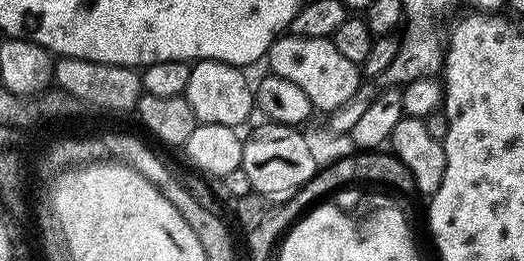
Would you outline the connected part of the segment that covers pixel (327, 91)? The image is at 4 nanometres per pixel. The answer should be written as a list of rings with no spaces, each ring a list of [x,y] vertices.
[[[282,36],[271,44],[267,55],[268,62],[268,73],[283,80],[291,80],[291,84],[303,88],[303,92],[307,92],[307,100],[311,100],[314,111],[317,112],[337,110],[350,102],[363,85],[363,74],[358,63],[341,55],[332,38]]]

